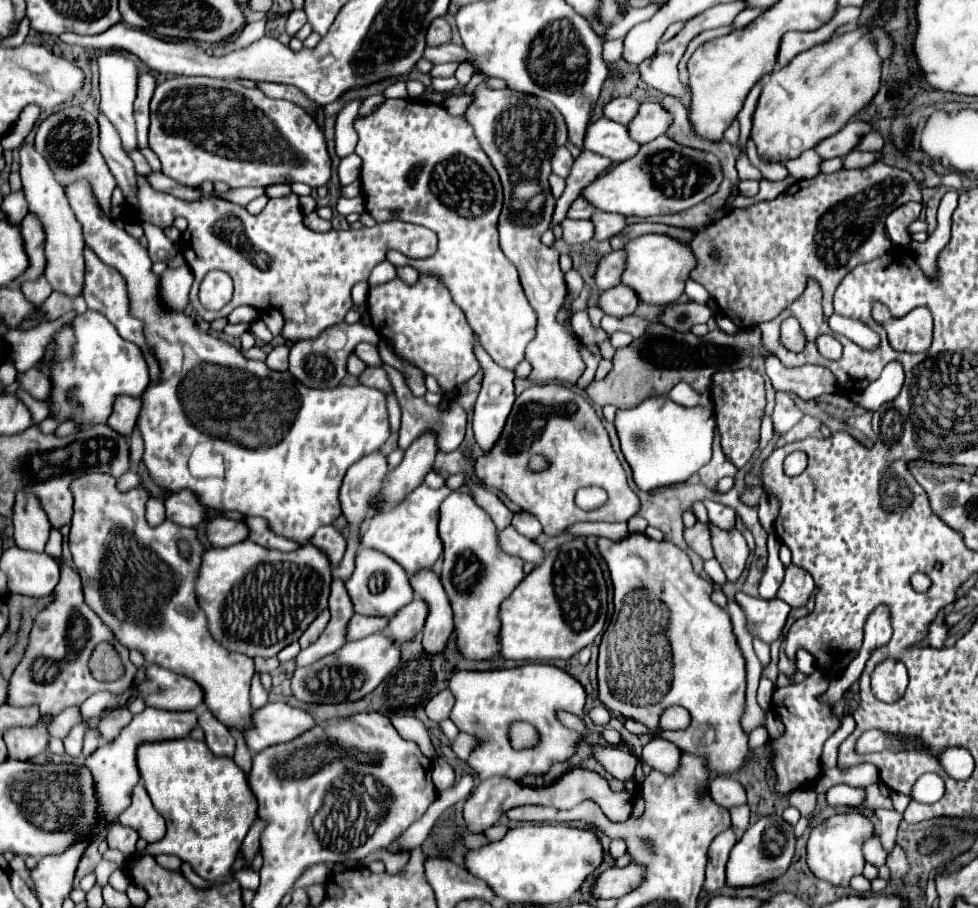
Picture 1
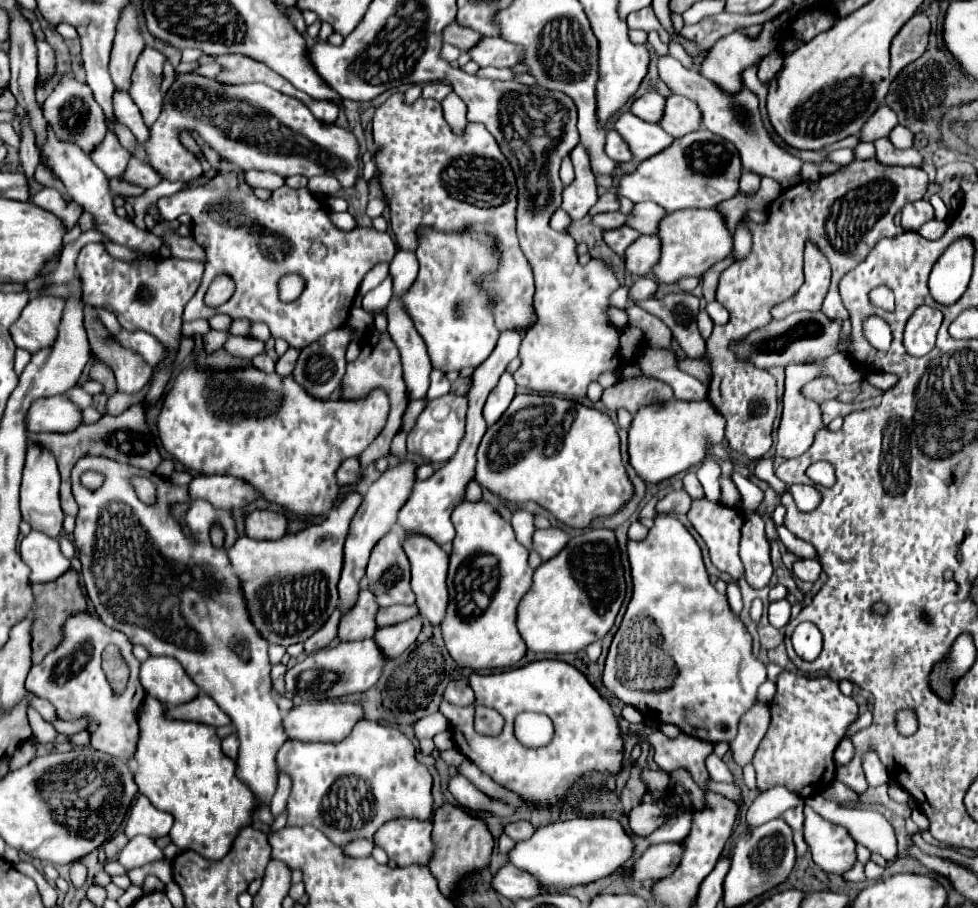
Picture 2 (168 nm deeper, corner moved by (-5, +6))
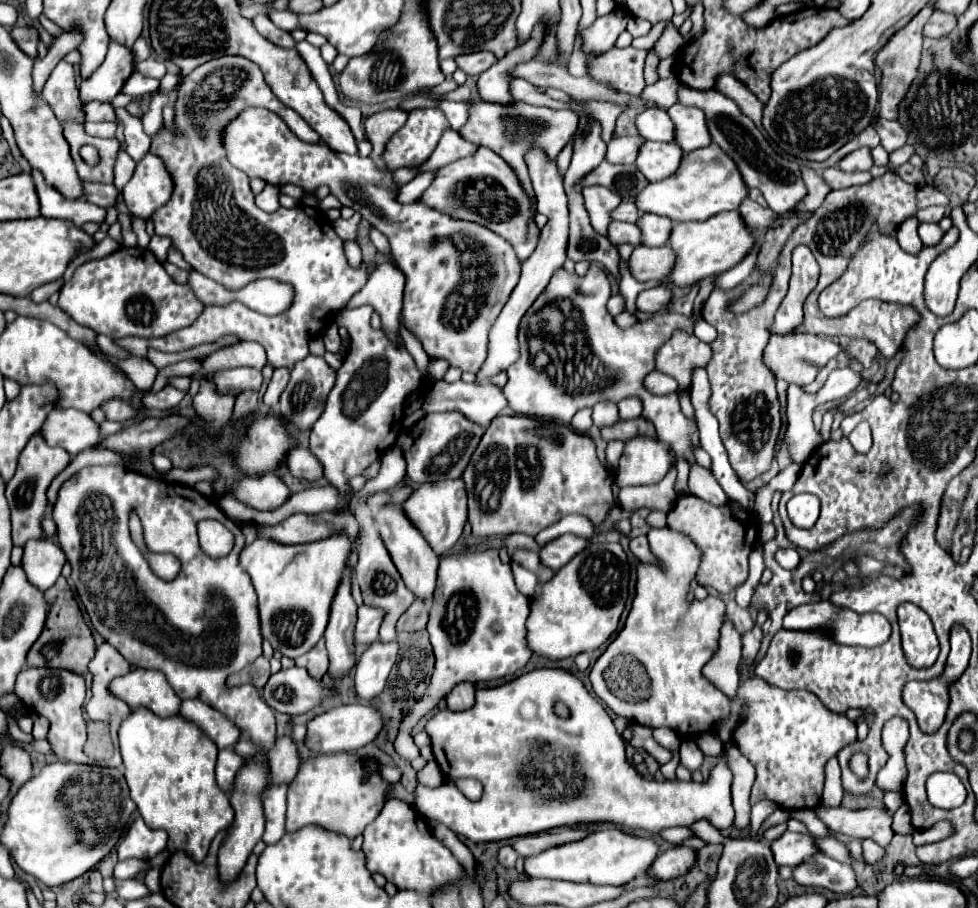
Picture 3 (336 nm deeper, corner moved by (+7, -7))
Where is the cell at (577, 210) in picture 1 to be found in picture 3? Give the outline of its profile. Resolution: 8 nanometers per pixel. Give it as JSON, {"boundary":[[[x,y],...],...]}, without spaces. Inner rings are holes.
{"boundary":[[[622,200],[622,204],[612,212],[614,220],[622,220],[622,222],[636,222],[644,216],[644,210],[640,210],[634,200]]]}

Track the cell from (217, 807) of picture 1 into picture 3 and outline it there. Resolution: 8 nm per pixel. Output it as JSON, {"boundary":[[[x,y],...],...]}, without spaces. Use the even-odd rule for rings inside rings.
{"boundary":[[[132,708],[130,714],[120,722],[118,728],[120,752],[124,758],[124,776],[130,786],[130,796],[138,804],[138,810],[152,830],[168,832],[168,852],[184,850],[196,862],[204,860],[210,848],[210,842],[220,830],[226,830],[234,820],[234,810],[228,796],[216,786],[214,764],[218,756],[216,744],[190,720],[180,714],[170,718],[160,718],[148,708]]]}

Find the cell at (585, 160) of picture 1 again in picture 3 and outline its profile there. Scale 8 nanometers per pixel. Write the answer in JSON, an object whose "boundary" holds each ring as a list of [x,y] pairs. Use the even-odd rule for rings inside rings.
{"boundary":[[[622,136],[622,138],[614,138],[608,144],[608,154],[606,160],[610,164],[634,164],[636,154],[640,150],[640,146],[644,144],[644,136]]]}

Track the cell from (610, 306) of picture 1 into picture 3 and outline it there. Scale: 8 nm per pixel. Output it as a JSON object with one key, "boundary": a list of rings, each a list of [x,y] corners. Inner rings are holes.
{"boundary":[[[658,284],[650,290],[644,290],[640,296],[638,296],[638,310],[640,312],[648,312],[648,314],[654,314],[654,312],[660,312],[664,310],[672,300],[672,290],[668,288],[668,284]]]}

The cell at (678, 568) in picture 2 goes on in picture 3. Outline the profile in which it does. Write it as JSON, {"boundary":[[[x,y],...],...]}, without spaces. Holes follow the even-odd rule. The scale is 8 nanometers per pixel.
{"boundary":[[[652,528],[648,532],[648,540],[654,556],[666,564],[666,572],[662,572],[656,564],[638,564],[632,610],[626,618],[624,630],[592,666],[592,688],[596,696],[602,698],[604,704],[608,704],[616,714],[630,718],[636,724],[648,728],[666,726],[672,728],[682,740],[690,740],[700,732],[714,730],[717,723],[720,724],[717,731],[715,729],[717,736],[722,738],[722,742],[728,742],[740,722],[740,714],[744,713],[744,702],[738,695],[728,698],[702,674],[702,666],[718,648],[720,628],[726,618],[726,604],[720,598],[688,600],[690,582],[696,576],[702,554],[684,532],[672,528]],[[620,654],[632,654],[636,662],[644,662],[644,670],[648,670],[648,678],[652,678],[652,694],[648,694],[644,702],[624,702],[624,698],[616,698],[616,694],[608,690],[604,670],[608,670],[608,662],[612,662],[612,658],[620,658]]]}

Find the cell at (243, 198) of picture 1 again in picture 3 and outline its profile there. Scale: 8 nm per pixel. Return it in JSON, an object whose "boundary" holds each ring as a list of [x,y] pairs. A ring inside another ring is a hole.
{"boundary":[[[32,170],[36,192],[40,198],[40,210],[46,218],[62,218],[72,220],[76,226],[82,226],[86,222],[104,222],[106,210],[94,204],[88,204],[80,198],[64,198],[54,186],[48,186],[44,182],[44,176],[40,170]]]}

